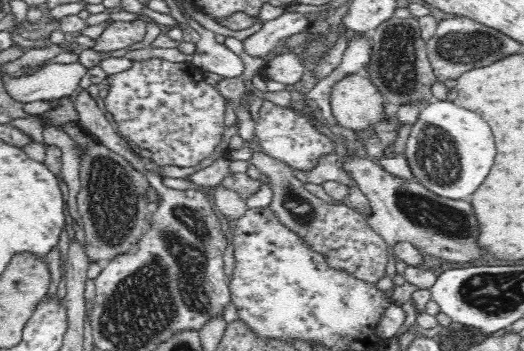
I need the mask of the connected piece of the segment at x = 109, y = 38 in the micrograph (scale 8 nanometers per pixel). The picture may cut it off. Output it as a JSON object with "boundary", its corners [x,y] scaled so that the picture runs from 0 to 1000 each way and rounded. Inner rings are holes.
{"boundary":[[[273,57],[219,60],[197,88],[177,140],[193,151],[237,140],[240,131],[271,117],[277,94]]]}

